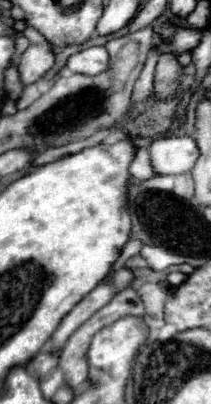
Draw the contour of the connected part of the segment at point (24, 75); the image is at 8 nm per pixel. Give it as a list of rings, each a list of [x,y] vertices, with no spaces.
[[[26,26],[26,30],[22,34],[30,40],[30,46],[20,58],[18,74],[20,74],[22,86],[28,86],[28,84],[36,82],[38,78],[42,78],[52,68],[52,64],[54,64],[54,50],[52,50],[52,46],[46,42],[46,38],[36,28]]]

